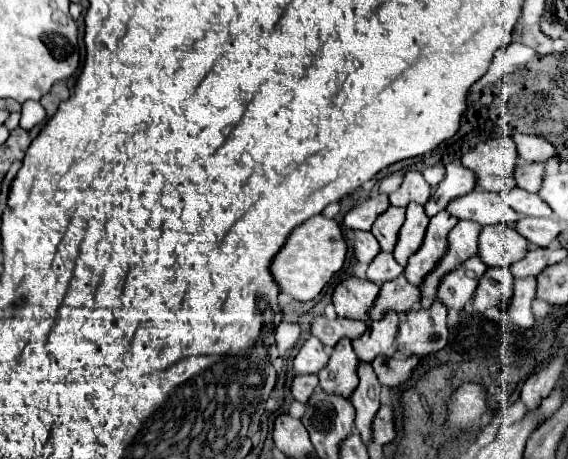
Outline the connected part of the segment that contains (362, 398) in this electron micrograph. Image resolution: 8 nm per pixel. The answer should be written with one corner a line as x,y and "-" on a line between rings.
360,361
358,363
358,389
354,389
354,393
350,395
350,403
356,409
356,429
362,437
364,443
370,441
372,437
372,429
370,423
380,407
380,381
372,369
370,363

